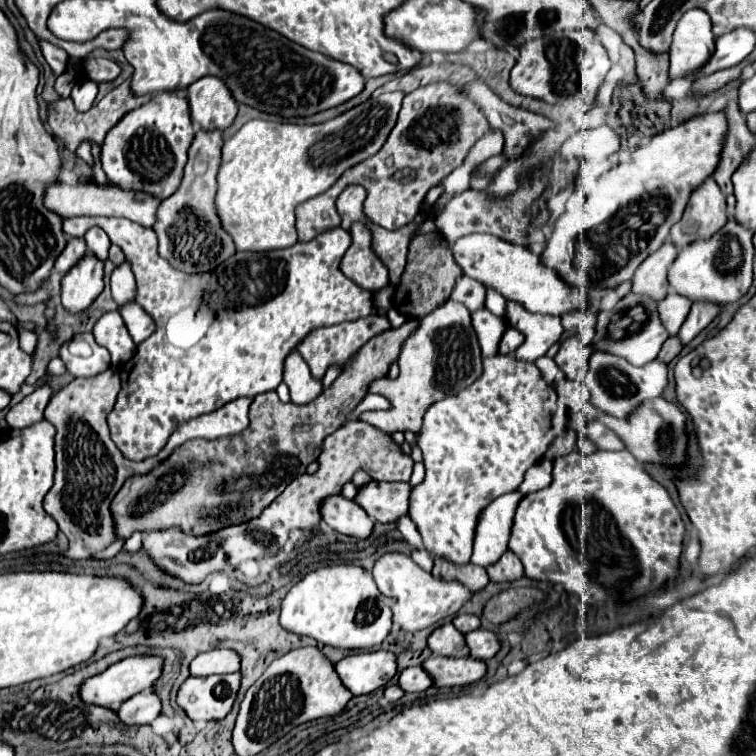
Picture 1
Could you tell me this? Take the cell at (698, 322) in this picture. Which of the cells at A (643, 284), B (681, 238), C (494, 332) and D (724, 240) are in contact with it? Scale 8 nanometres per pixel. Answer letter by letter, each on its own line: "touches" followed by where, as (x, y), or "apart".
A: apart
B: apart
C: apart
D: touches (708, 301)

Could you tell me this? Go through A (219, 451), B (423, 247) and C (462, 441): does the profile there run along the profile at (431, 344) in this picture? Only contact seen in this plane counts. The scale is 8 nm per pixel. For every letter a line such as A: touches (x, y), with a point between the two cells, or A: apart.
A: touches (406, 338)
B: touches (431, 310)
C: touches (446, 396)

